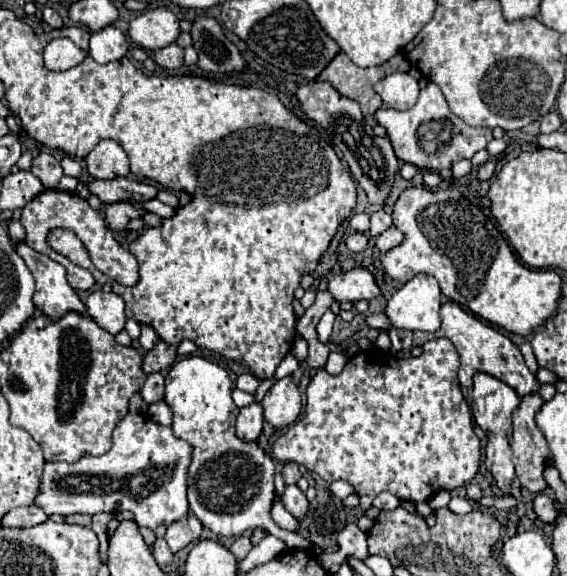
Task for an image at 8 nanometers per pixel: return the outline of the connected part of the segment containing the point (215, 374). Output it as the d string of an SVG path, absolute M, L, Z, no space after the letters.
M183 357L173 363L165 377L165 403L173 411L173 433L193 445L193 463L189 467L189 507L195 513L195 517L209 527L217 535L225 537L239 537L247 529L261 527L267 533L275 535L277 539L285 541L291 551L309 551L311 543L303 537L297 537L293 531L283 531L275 525L271 519L271 503L275 497L273 489L273 473L275 465L269 455L257 445L257 443L245 443L235 437L235 419L237 419L237 405L233 405L231 399L231 379L227 371L203 357Z

